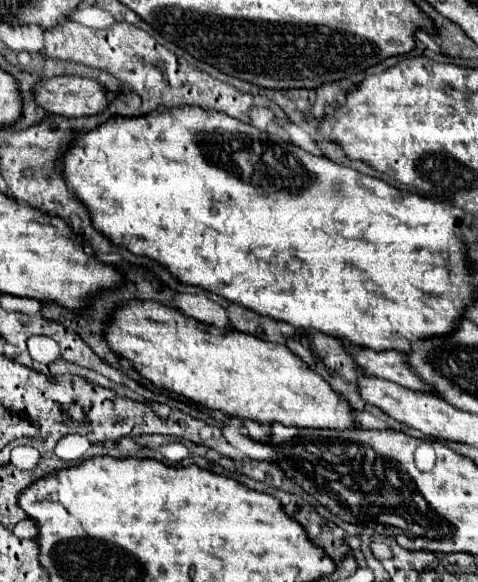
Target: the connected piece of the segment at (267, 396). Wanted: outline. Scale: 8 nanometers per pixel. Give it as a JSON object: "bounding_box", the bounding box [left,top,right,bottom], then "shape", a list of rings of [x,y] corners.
{"bounding_box":[107,301,359,429],"shape":[[[131,301],[115,311],[107,327],[109,347],[129,359],[155,387],[189,397],[231,417],[257,423],[283,423],[313,429],[359,427],[353,407],[283,345],[261,341],[241,331],[205,325],[157,301]]]}

